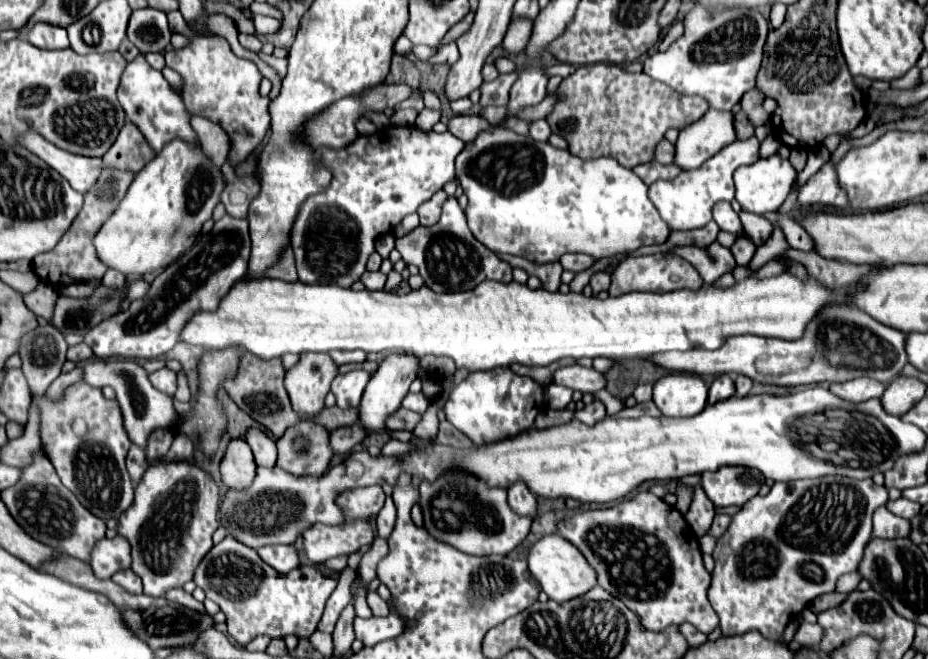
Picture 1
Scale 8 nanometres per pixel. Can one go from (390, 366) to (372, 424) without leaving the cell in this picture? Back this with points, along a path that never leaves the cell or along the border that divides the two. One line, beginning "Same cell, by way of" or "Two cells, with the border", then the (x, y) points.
Same cell, by way of (379, 395)

